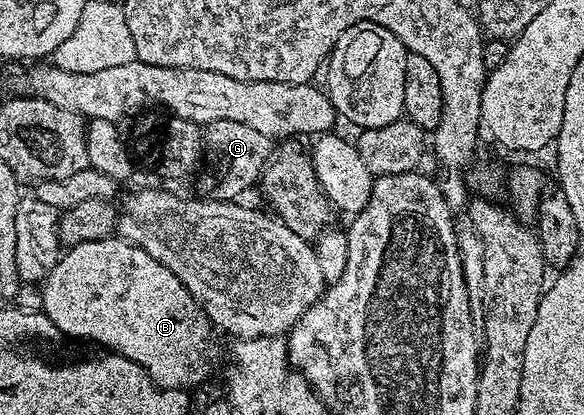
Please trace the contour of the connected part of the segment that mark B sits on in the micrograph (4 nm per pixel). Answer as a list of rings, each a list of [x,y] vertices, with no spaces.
[[[122,238],[94,240],[93,242],[81,242],[77,246],[66,249],[57,262],[57,266],[53,266],[53,270],[47,275],[46,280],[42,281],[41,288],[43,288],[41,310],[51,319],[53,326],[57,326],[57,330],[64,337],[76,336],[79,340],[96,340],[99,343],[96,345],[117,352],[120,356],[140,364],[149,374],[151,381],[161,388],[187,390],[190,389],[190,384],[199,384],[206,378],[207,371],[211,368],[210,362],[207,361],[211,356],[211,332],[213,333],[211,321],[207,319],[207,315],[203,313],[203,307],[195,301],[193,294],[189,294],[189,290],[185,290],[181,278],[177,278],[177,274],[173,274],[173,270],[165,270],[165,266],[161,266],[161,262],[157,262],[157,258],[145,254],[145,250],[141,250],[135,244],[130,244],[128,240]]]

